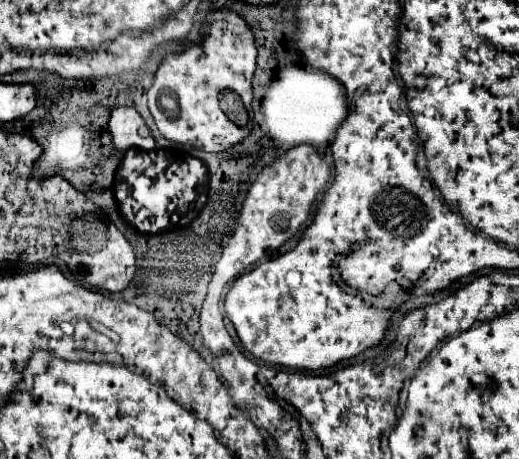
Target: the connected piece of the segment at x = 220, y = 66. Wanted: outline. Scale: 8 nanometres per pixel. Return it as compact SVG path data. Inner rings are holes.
M217 10L207 16L207 38L201 46L189 48L181 54L167 56L157 74L149 94L149 110L155 118L159 132L177 144L201 146L205 152L227 152L243 142L251 130L235 126L219 108L219 96L223 90L233 90L241 96L247 110L253 112L253 72L257 48L247 22L233 10Z

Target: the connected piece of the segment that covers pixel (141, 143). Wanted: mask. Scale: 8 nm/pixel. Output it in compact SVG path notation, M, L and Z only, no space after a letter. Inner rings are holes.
M117 108L111 112L109 118L109 134L113 140L113 146L121 152L137 146L143 150L153 150L155 148L155 140L149 134L147 138L139 136L139 128L145 126L143 118L139 116L139 112L135 108Z

